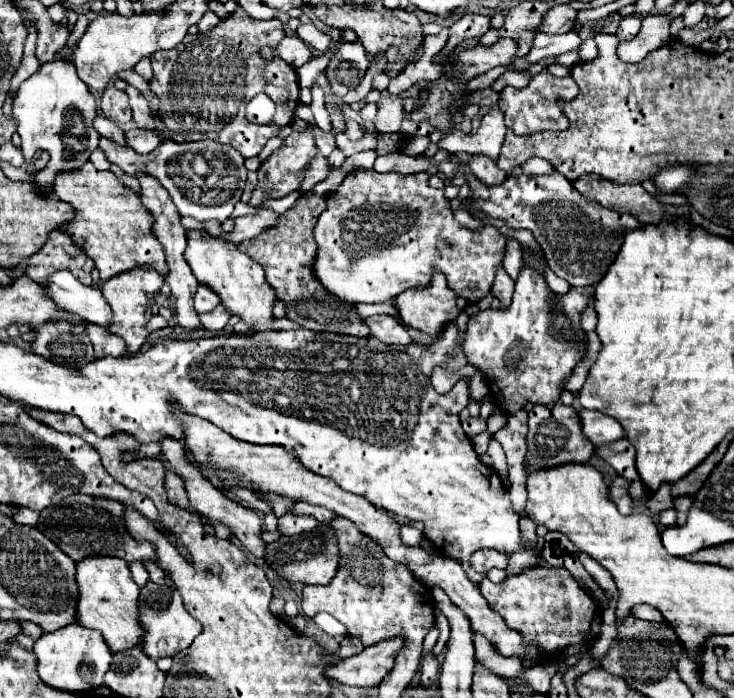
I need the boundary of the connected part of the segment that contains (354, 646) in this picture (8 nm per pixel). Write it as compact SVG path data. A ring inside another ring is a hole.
M346 636L344 640L342 640L342 644L340 644L340 656L342 658L350 658L350 656L354 656L354 654L360 654L362 652L362 642L358 640L358 638L354 638L354 636Z

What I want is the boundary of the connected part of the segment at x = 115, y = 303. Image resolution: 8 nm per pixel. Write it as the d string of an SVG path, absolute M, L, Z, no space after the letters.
M138 266L134 270L126 270L124 274L116 274L114 278L110 278L102 284L102 294L114 312L110 332L124 338L130 354L136 354L140 350L140 346L144 344L146 336L152 332L150 320L148 320L148 294L156 294L162 286L164 286L162 274L158 274L154 268L148 268L148 266Z

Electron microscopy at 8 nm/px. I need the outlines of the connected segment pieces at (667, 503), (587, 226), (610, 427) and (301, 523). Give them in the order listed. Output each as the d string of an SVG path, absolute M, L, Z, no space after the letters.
M664 482L654 494L650 494L650 498L648 498L648 508L650 508L654 514L658 514L660 510L666 510L666 508L674 508L674 498L672 498L672 494L670 494L670 486L672 486L672 484Z
M450 154L450 160L436 164L436 170L446 174L448 180L454 178L454 170L462 170L472 192L472 196L464 200L464 208L468 210L470 206L474 206L476 212L498 218L512 230L526 228L534 232L552 272L576 288L598 284L620 250L622 232L626 228L640 226L634 216L622 216L594 200L584 198L572 186L572 182L558 172L546 176L508 176L506 182L502 182L500 186L482 186L482 182L478 182L478 178L470 174L468 164L454 154Z
M580 410L578 414L582 420L582 432L594 442L594 446L622 440L624 430L614 418L608 418L596 410Z
M284 514L278 520L278 532L286 534L286 536L294 536L300 532L308 532L314 526L318 526L318 522L312 516L294 516L294 514Z

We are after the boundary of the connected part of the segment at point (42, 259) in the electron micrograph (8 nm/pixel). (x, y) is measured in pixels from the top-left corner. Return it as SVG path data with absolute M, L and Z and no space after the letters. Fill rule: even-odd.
M52 230L48 234L46 246L32 254L28 260L26 274L38 284L46 284L46 278L58 270L68 270L84 285L92 285L91 272L94 261L86 256L78 246L60 230Z

